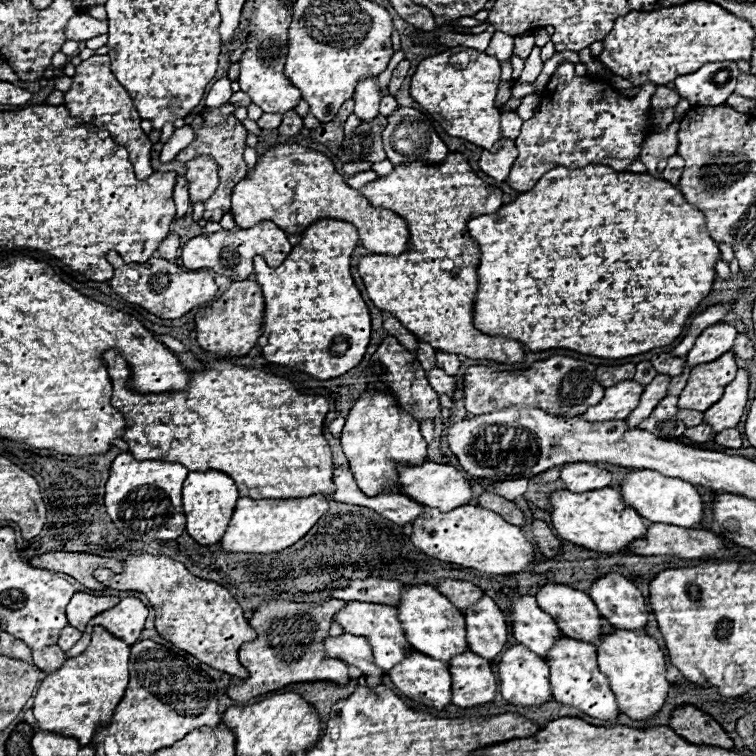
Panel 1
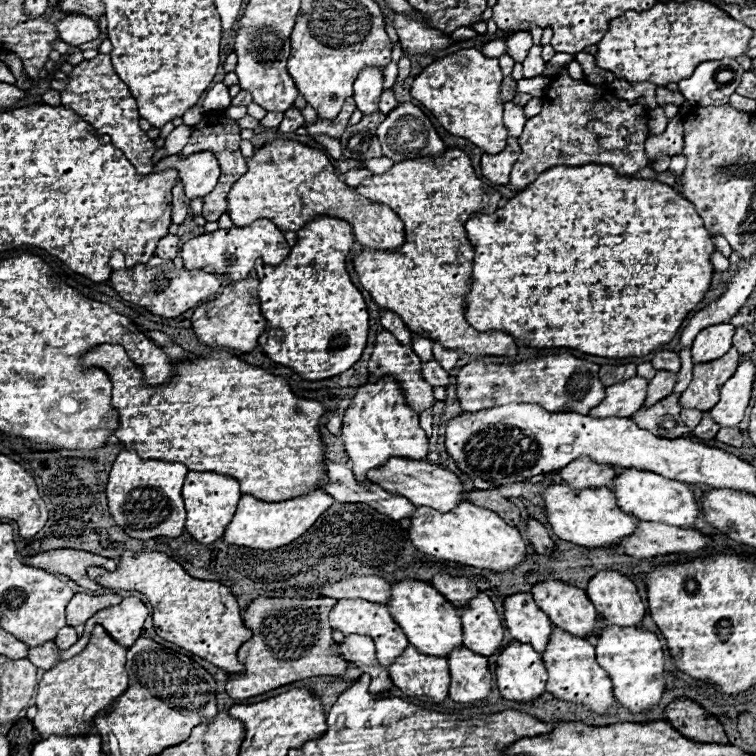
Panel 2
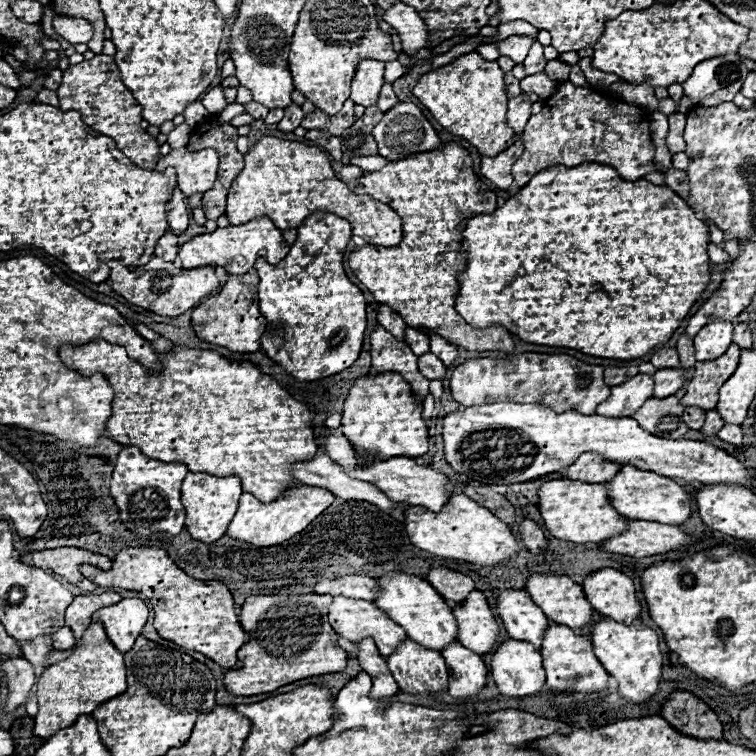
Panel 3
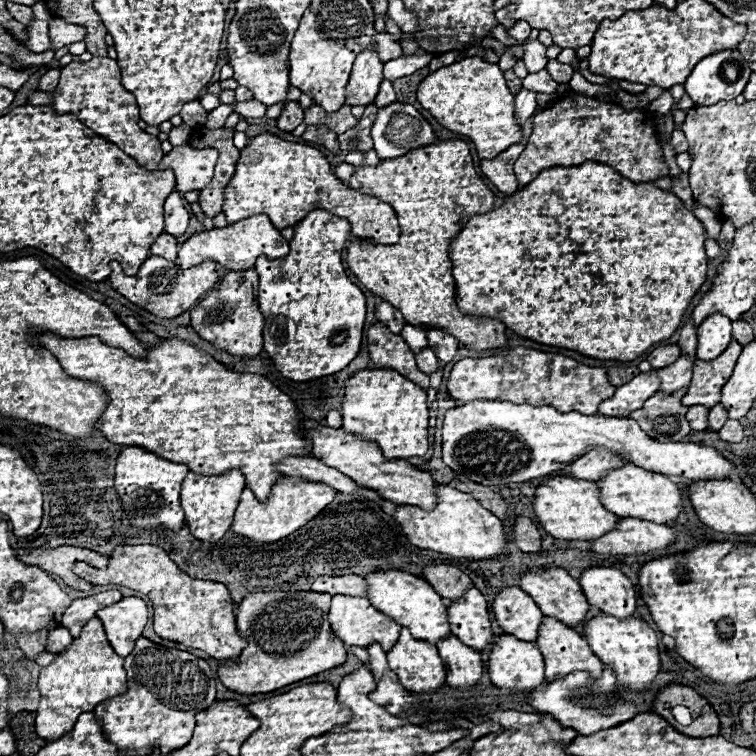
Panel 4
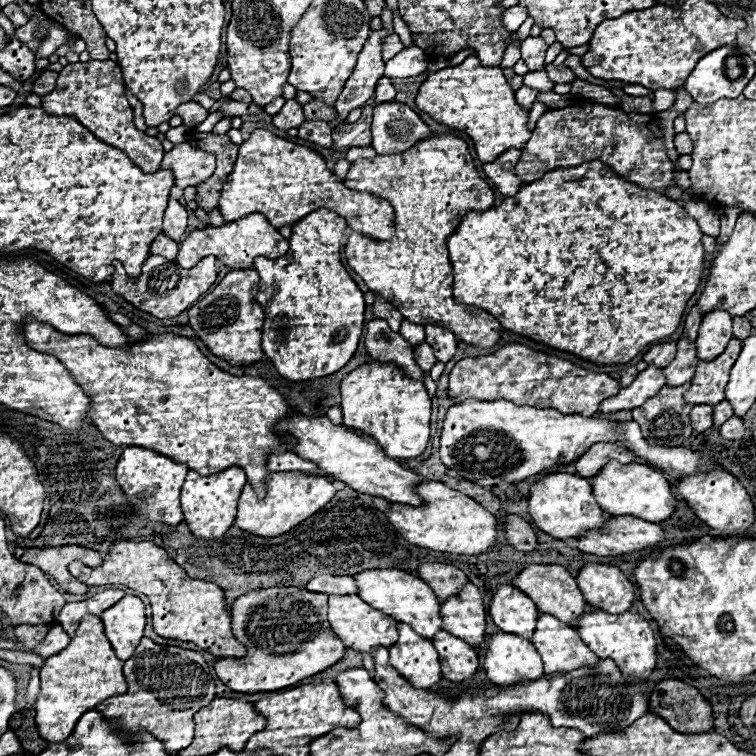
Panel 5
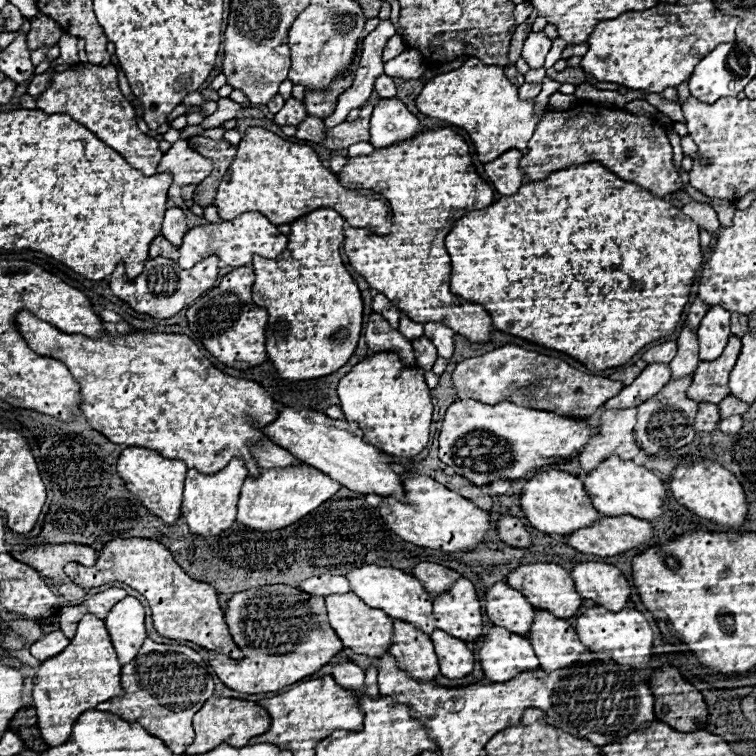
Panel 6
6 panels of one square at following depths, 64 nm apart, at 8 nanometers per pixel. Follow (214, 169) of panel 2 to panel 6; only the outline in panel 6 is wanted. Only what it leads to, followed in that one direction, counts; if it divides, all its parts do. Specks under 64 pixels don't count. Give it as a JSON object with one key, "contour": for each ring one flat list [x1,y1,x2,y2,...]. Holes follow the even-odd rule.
{"contour":[[178,140,162,156,156,170,170,172,174,176,174,182,178,182,180,186,188,186,188,184,200,184,206,176,210,176,212,162,206,160,196,150,192,150,186,140]]}

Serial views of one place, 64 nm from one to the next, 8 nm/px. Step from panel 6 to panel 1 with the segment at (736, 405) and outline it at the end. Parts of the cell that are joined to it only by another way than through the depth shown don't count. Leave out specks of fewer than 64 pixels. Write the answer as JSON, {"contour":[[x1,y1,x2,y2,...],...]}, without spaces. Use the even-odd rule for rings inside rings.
{"contour":[[702,422,702,424,694,426,694,428,688,428,688,430,684,432,684,438,686,438,688,442,708,442,708,440,714,438,714,430,712,430,706,422]]}

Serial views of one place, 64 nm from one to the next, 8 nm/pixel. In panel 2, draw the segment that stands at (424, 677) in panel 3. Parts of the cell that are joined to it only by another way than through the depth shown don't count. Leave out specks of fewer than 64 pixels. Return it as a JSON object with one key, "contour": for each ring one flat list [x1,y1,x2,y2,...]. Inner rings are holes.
{"contour":[[408,646,394,664,390,664,390,676,406,696,424,698,428,702,442,702,448,696,450,674,448,664,442,658,426,656,414,646]]}

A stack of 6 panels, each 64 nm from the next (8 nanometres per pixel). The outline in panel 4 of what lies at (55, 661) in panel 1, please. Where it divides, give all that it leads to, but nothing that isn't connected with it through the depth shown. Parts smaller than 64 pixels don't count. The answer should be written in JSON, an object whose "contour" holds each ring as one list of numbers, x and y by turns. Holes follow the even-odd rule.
{"contour":[[42,628,42,630,34,632,34,634,20,634,16,638,16,642,18,642,18,646,20,646,20,650,24,652,26,658,34,658,34,656,38,656,38,654,44,652,46,636,48,636,48,630]]}

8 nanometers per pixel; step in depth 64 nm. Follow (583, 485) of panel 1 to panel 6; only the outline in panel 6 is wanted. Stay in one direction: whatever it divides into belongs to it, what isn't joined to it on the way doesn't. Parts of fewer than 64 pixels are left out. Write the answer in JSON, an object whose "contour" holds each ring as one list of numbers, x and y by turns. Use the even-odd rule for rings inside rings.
{"contour":[[636,408,604,410,598,422,598,434,590,438,590,444,580,454,580,466,584,472,594,470,606,456,620,456,622,460,634,460,640,454,632,428,636,424]]}

